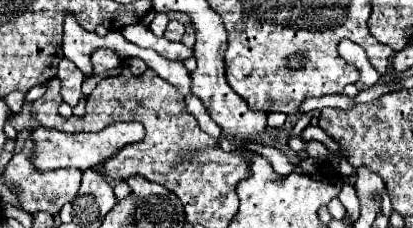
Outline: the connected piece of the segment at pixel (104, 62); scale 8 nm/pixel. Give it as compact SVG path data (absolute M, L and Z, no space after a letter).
M101 48L101 50L95 50L91 54L91 64L93 64L93 74L103 74L107 70L117 68L121 62L119 62L119 56L115 52Z

